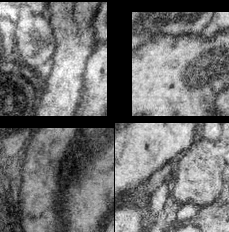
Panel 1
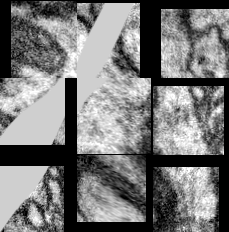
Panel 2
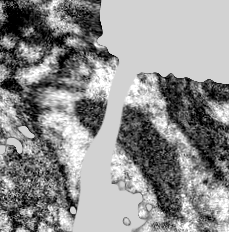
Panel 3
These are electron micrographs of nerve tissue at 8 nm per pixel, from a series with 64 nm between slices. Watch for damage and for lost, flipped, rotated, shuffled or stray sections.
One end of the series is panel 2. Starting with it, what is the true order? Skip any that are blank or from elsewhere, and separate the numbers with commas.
2, 1, 3

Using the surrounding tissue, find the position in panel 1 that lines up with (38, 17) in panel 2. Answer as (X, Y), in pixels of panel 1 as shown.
(208, 35)

